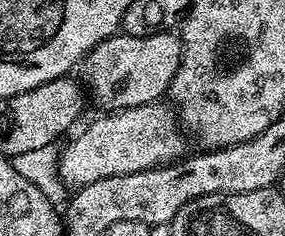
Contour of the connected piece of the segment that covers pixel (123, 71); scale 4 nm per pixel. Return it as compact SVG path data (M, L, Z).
M118 32L103 40L79 63L80 81L88 97L105 112L126 110L143 104L160 102L169 93L171 80L179 72L181 40L176 33L131 36Z

